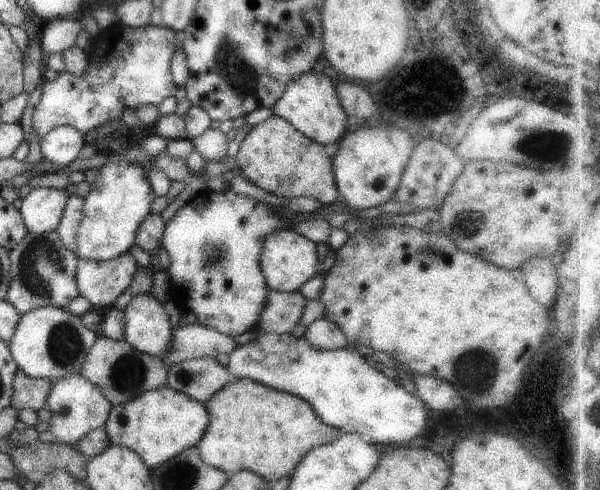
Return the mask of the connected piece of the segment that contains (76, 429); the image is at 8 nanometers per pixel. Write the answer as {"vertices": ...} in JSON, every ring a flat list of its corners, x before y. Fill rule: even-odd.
{"vertices":[[73,375,54,382,45,406,51,415,48,421,49,430,56,436,60,444,70,446,78,444,90,431,104,428,113,407,100,387,80,375]]}

